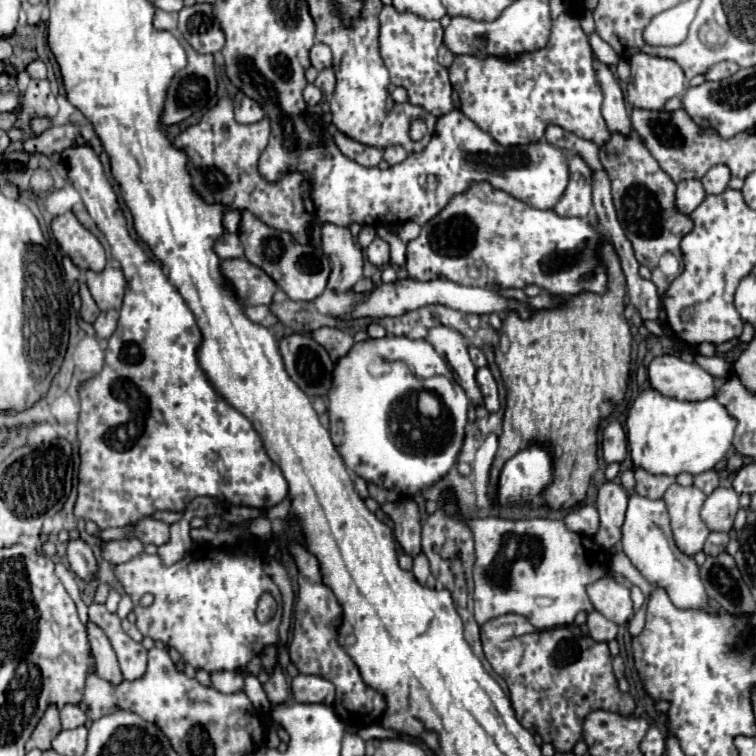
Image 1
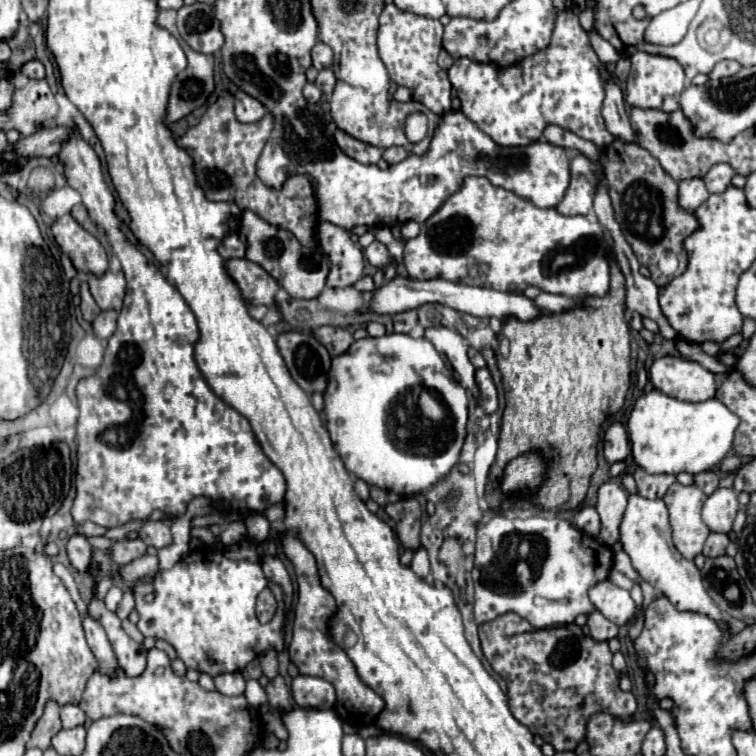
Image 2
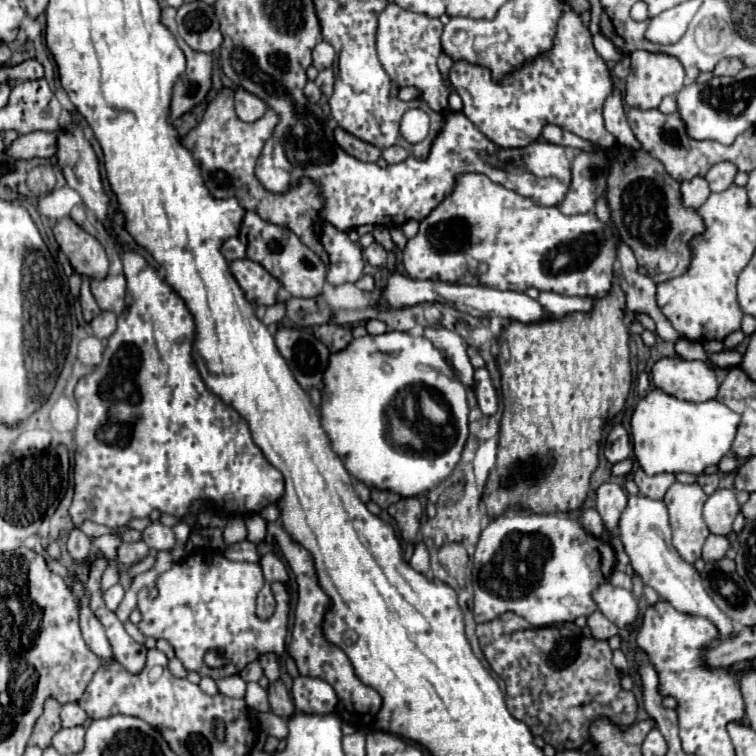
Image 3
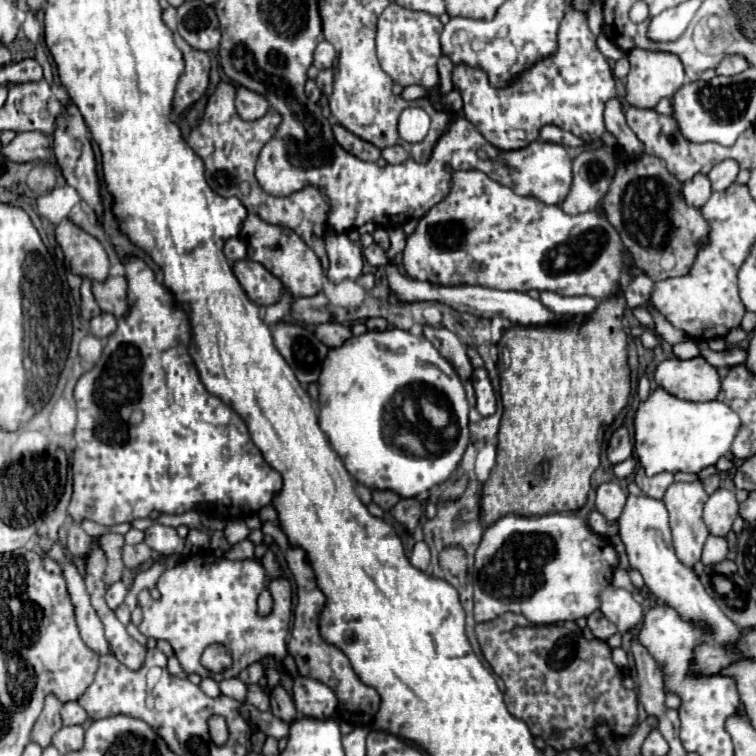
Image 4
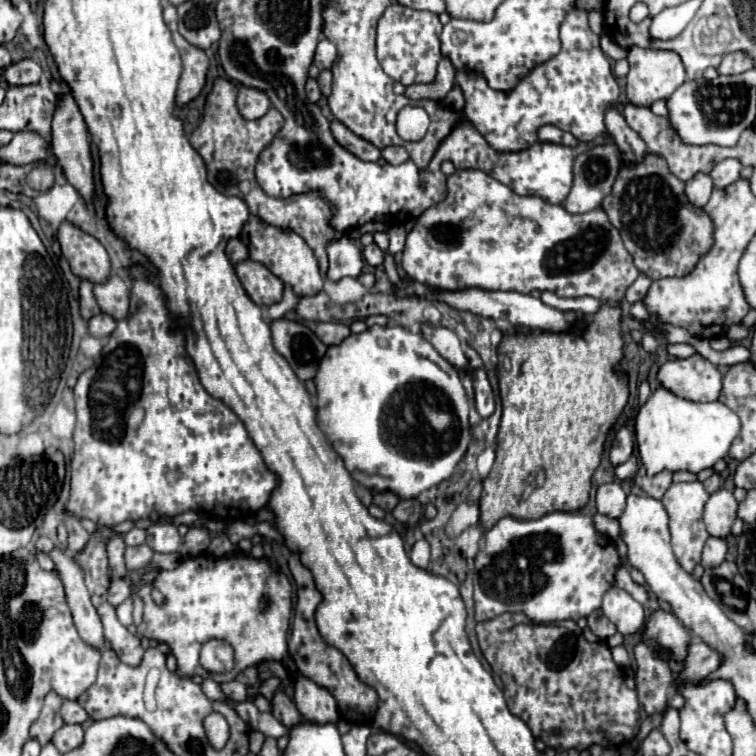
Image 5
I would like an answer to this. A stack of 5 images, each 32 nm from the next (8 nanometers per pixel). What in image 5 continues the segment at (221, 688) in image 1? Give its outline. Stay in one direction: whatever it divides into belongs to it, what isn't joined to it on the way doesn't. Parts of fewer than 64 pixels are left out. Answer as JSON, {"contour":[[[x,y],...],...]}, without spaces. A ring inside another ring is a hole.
{"contour":[[[232,680],[232,682],[228,682],[228,684],[222,684],[222,690],[224,690],[224,694],[226,694],[230,700],[234,700],[234,702],[244,702],[244,700],[248,698],[246,686],[240,684],[240,682],[236,682],[236,680]]]}

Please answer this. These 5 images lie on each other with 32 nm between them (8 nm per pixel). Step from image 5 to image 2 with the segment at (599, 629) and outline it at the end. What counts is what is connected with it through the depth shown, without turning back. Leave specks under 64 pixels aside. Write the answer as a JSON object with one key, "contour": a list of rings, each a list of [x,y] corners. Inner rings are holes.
{"contour":[[[594,610],[588,616],[588,628],[590,628],[590,636],[594,640],[610,640],[618,634],[618,626],[614,622],[610,622],[608,618],[604,618],[598,610]]]}

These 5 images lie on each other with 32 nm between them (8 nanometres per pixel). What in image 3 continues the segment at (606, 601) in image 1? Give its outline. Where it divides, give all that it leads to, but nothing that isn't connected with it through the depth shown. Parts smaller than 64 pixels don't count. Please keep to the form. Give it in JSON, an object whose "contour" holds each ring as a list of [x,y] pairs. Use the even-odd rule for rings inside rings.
{"contour":[[[606,582],[594,592],[594,600],[598,604],[598,610],[620,630],[634,626],[640,620],[640,606],[634,600],[632,592],[624,588],[616,588]]]}

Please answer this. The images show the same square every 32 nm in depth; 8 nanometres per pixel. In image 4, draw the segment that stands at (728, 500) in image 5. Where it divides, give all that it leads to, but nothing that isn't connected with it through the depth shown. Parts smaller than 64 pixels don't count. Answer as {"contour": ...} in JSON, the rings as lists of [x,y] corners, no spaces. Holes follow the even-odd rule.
{"contour":[[[718,488],[704,504],[704,522],[712,536],[726,536],[738,516],[738,502],[732,490]]]}

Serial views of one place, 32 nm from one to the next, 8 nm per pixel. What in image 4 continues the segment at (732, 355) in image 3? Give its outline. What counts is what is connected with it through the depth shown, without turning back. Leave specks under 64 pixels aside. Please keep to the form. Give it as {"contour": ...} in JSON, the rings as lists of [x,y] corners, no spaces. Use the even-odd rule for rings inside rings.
{"contour":[[[696,340],[698,348],[700,348],[700,354],[716,368],[720,366],[736,366],[736,364],[742,364],[748,356],[748,352],[740,346],[732,346],[728,350],[722,350],[722,352],[714,352],[708,348],[708,342],[706,340]]]}

